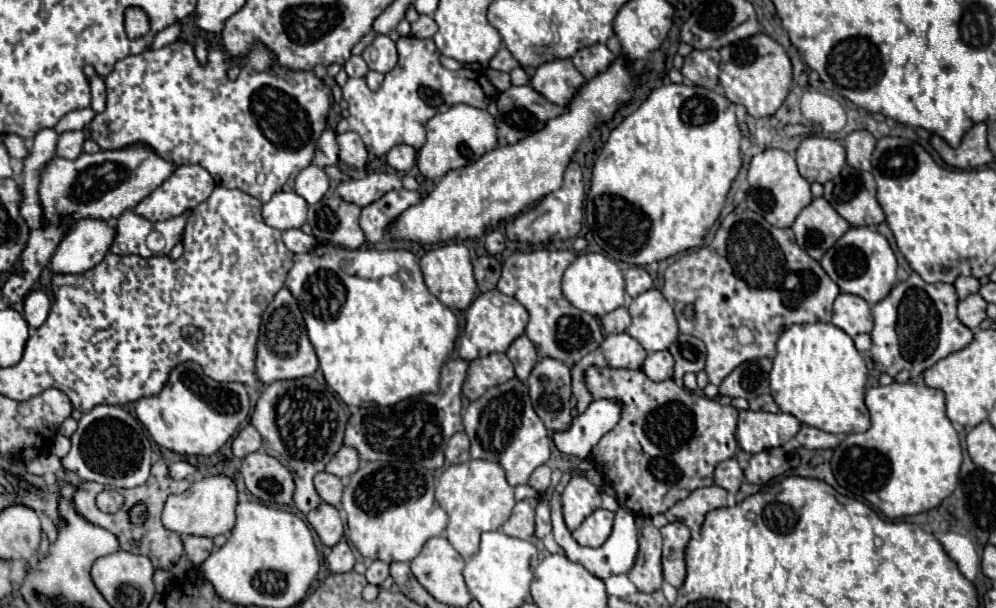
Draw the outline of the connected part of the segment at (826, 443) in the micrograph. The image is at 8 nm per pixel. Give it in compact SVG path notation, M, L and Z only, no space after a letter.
M806 424L796 434L796 440L804 448L834 448L840 442L840 438L836 434L822 432L822 430L812 428L812 426L806 426Z

